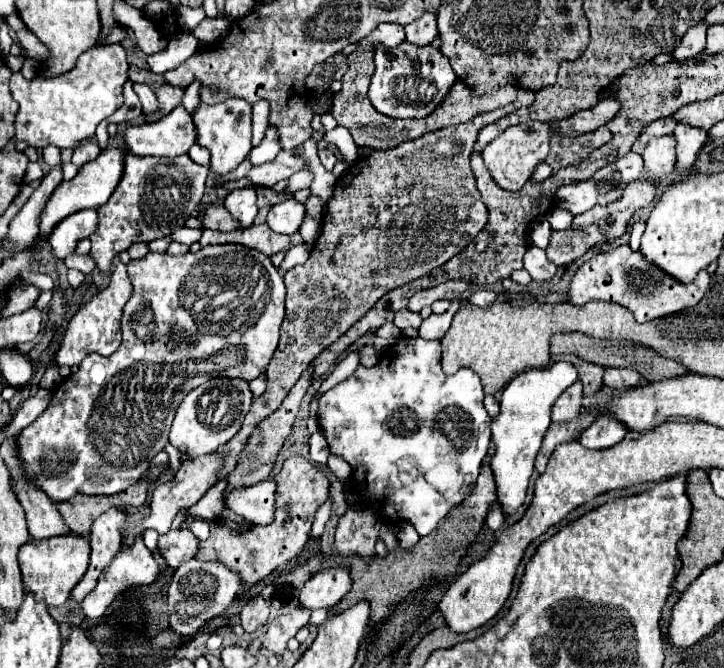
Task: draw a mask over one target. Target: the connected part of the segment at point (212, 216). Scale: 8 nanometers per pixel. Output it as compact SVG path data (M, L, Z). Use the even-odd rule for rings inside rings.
M208 205L204 215L202 215L202 227L208 227L208 229L218 229L218 231L234 231L234 229L240 229L240 225L232 219L232 215L226 211L224 205Z

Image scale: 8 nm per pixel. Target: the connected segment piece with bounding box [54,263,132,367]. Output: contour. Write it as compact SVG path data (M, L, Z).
M116 263L116 269L112 271L112 277L110 277L110 283L106 289L98 291L86 305L82 305L74 315L72 319L68 321L68 327L66 327L66 333L64 333L64 339L60 343L60 349L56 351L56 357L54 357L54 363L56 365L80 365L80 361L88 355L88 353L100 353L104 357L112 355L120 343L122 343L122 333L120 333L120 315L122 315L122 307L124 303L128 301L132 293L132 285L130 285L130 279L126 275L126 265L122 263Z

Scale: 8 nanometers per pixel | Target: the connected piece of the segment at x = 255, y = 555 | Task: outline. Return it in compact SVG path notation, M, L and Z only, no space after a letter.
M294 455L288 457L274 477L276 481L276 515L270 525L252 525L244 531L232 531L222 519L210 521L210 537L200 543L200 551L196 553L198 559L220 559L234 571L242 575L244 587L252 587L254 583L262 581L268 573L296 557L310 537L310 527L314 521L316 509L328 499L330 481L324 471L320 471L314 463L306 457Z

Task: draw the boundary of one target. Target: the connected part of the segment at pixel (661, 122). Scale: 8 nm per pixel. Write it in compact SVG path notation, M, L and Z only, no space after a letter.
M664 117L664 119L656 119L656 121L652 121L648 127L644 127L644 129L642 129L640 139L634 143L632 151L634 151L634 153L638 153L638 155L642 155L642 153L644 153L644 147L648 145L648 141L650 141L652 137L672 135L674 127L676 127L676 121L674 121L672 117L670 117L670 119L668 119L668 117Z

